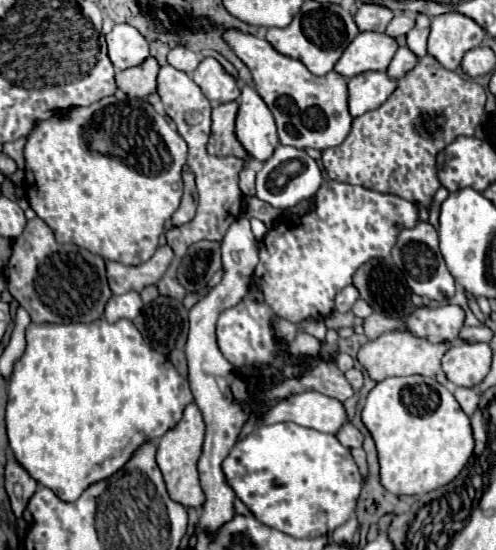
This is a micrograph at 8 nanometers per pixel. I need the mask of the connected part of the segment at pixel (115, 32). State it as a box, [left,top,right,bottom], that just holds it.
[107,24,149,70]

